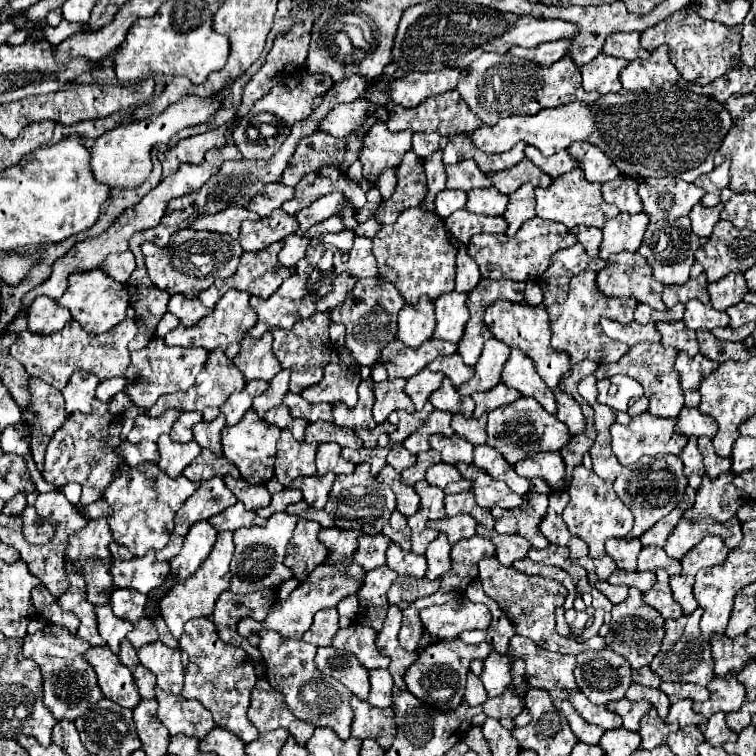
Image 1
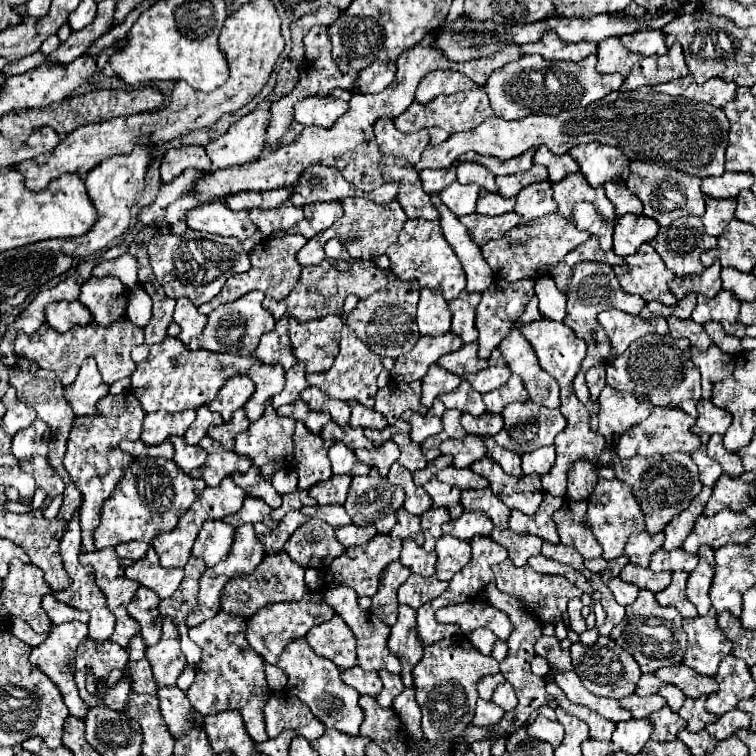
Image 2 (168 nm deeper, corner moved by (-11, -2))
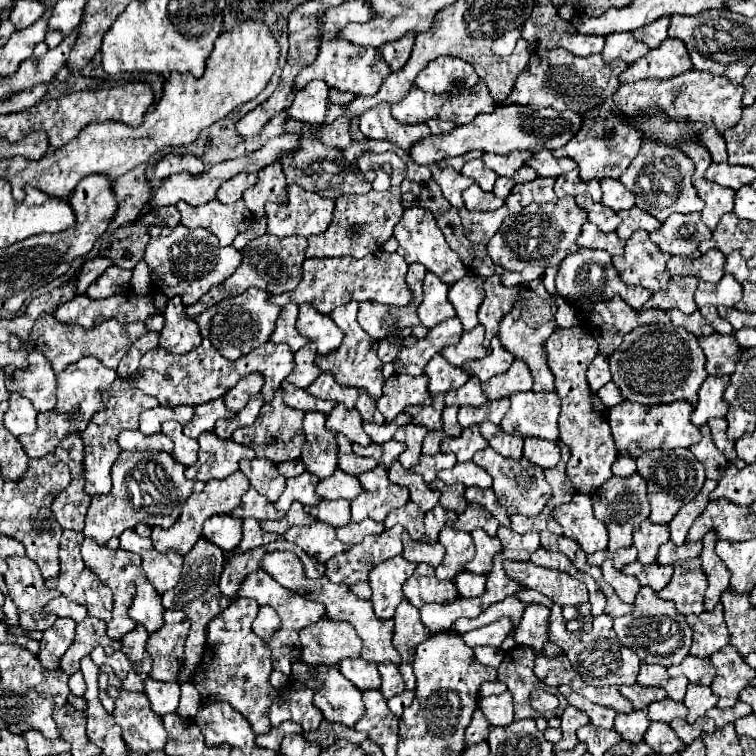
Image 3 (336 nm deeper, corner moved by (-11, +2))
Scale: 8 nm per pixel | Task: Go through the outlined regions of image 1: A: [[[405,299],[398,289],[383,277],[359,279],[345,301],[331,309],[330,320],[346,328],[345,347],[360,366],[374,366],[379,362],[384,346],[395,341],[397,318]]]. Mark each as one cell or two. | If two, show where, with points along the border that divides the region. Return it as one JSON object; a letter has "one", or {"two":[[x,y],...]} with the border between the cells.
{"A":"one"}

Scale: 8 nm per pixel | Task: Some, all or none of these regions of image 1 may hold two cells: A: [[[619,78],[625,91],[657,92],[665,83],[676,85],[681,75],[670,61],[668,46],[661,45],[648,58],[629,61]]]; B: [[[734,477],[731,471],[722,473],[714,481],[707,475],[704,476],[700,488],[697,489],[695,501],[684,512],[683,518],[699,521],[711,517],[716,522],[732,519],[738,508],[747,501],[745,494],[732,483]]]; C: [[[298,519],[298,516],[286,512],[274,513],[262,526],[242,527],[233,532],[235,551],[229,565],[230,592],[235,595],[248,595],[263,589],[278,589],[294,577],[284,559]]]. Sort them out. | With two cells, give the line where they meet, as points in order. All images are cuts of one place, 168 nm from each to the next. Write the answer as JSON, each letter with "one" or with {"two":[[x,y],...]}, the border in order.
{"A":"one","B":"one","C":"one"}

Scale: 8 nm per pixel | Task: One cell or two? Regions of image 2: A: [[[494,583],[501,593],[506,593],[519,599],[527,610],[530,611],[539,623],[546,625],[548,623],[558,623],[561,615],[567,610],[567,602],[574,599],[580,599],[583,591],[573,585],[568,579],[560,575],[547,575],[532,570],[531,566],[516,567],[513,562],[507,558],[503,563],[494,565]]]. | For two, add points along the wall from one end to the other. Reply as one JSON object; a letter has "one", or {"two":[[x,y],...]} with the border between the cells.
{"A":"one"}

